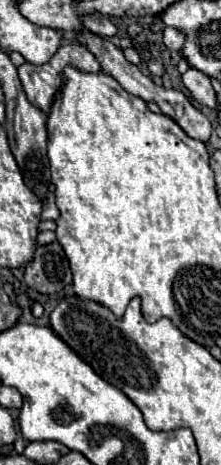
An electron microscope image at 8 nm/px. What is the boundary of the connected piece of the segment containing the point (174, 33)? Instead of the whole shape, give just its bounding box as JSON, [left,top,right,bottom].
[163,27,183,51]

